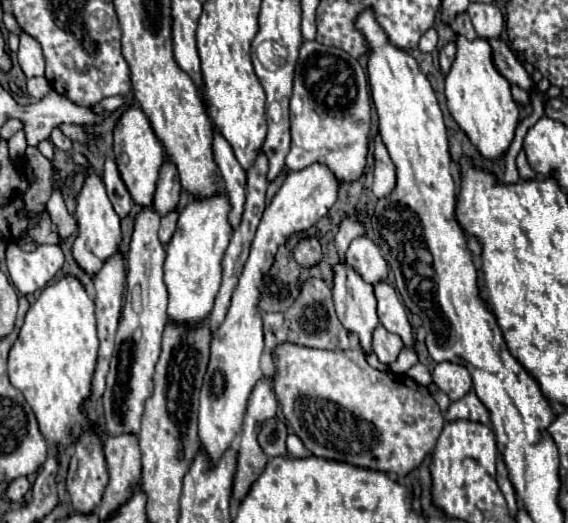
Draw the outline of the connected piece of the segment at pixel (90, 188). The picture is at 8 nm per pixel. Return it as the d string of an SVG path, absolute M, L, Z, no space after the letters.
M88 175L84 181L84 187L78 195L78 205L76 205L76 221L78 221L78 235L76 241L72 245L72 257L78 263L80 269L84 269L90 277L94 277L98 273L98 269L102 269L102 265L114 257L116 253L120 253L120 245L122 245L122 229L120 229L120 217L116 215L104 183L98 175Z

